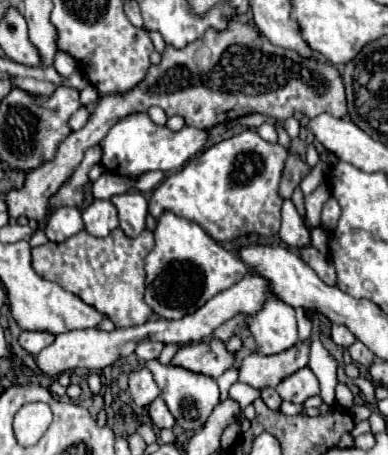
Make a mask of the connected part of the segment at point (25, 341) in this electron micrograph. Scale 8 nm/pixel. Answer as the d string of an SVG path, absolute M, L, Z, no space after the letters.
M21 332L19 334L19 346L29 352L29 354L37 354L41 352L45 346L49 346L55 340L55 336L49 336L49 332Z

